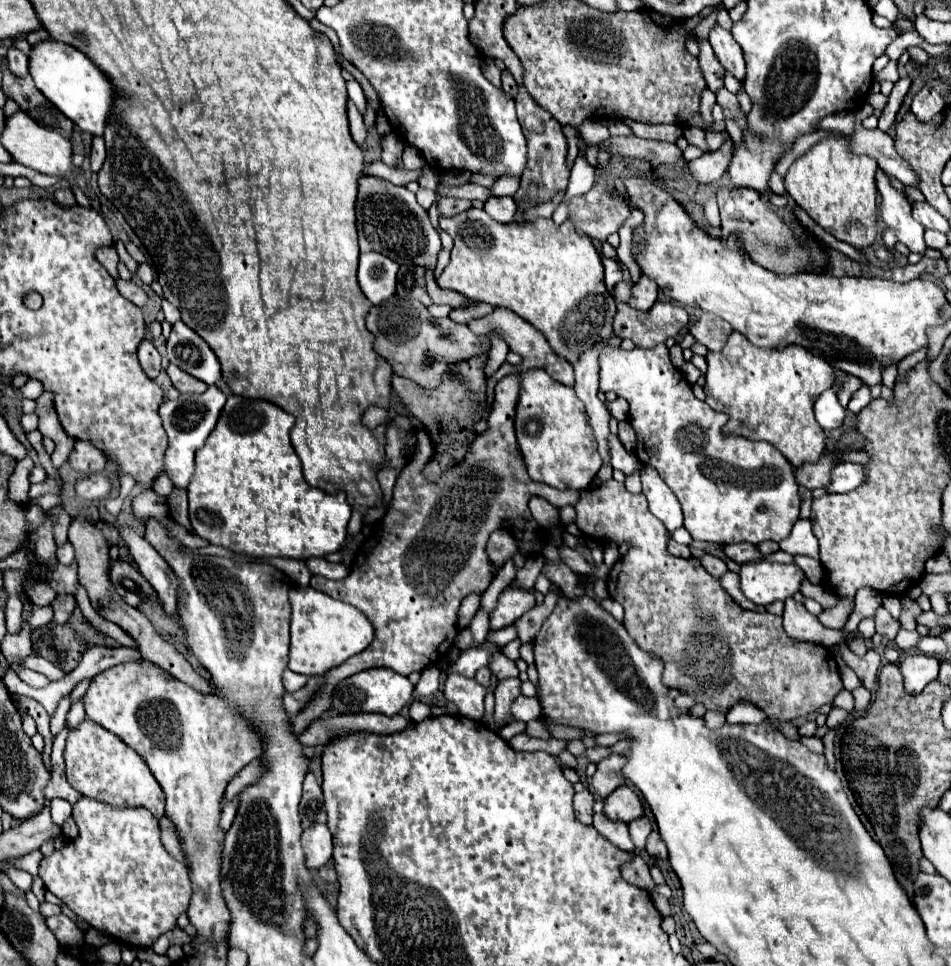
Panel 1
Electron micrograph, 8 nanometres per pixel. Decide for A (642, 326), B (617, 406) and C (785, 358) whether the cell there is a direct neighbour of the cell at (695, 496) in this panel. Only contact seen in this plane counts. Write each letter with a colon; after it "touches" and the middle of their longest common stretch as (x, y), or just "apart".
A: touches (649, 347)
B: touches (627, 403)
C: touches (747, 436)

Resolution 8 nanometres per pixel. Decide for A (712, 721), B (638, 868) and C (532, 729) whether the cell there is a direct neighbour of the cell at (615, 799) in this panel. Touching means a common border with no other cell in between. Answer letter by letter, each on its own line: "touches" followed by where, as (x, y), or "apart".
A: apart
B: apart
C: apart

